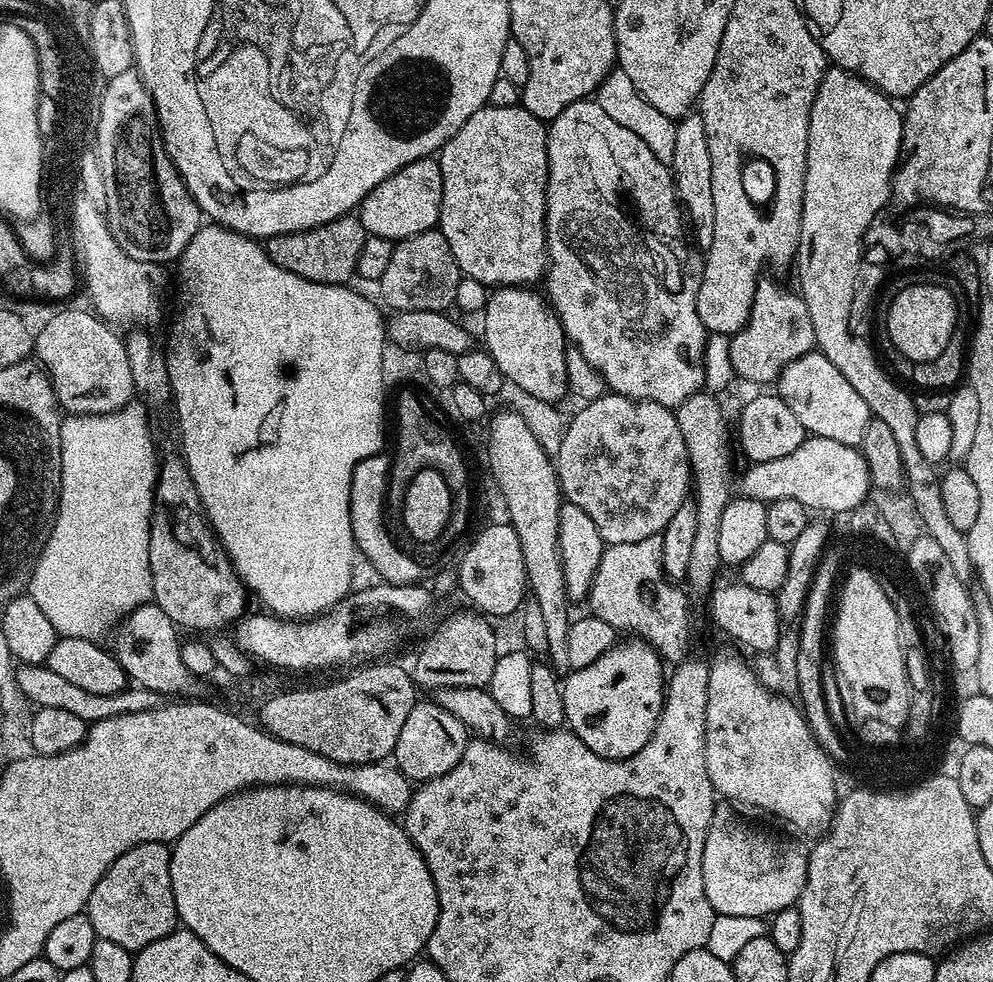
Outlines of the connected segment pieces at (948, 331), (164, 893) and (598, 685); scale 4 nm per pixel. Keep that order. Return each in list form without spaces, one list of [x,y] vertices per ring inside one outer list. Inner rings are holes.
[[[918,284],[902,290],[894,298],[886,315],[888,336],[908,362],[930,362],[946,350],[946,342],[957,332],[956,302],[948,289],[938,284]]]
[[[146,842],[126,850],[122,858],[118,858],[106,870],[102,878],[98,878],[98,886],[94,886],[94,894],[90,894],[86,915],[94,926],[97,937],[106,942],[114,942],[126,951],[135,954],[150,946],[150,942],[158,942],[158,938],[166,938],[166,934],[175,932],[178,927],[174,890],[170,886],[170,858],[172,850],[169,845],[158,842]]]
[[[621,639],[598,662],[569,671],[562,680],[567,727],[594,754],[607,760],[625,760],[638,754],[650,742],[664,709],[665,661],[647,639],[628,639],[632,640]]]

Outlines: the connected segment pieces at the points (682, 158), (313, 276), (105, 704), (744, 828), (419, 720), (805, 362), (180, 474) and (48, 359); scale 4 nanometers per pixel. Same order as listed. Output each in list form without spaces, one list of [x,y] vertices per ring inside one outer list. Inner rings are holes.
[[[693,110],[676,121],[672,181],[676,184],[676,199],[682,205],[686,224],[692,227],[695,247],[706,250],[714,238],[714,186],[710,174],[710,146],[706,146],[706,126],[702,126],[699,111]]]
[[[349,214],[305,232],[267,237],[266,247],[268,257],[275,264],[282,266],[282,270],[290,270],[290,274],[298,274],[298,278],[319,284],[347,285],[351,281],[348,279],[356,276],[356,263],[368,238],[369,234],[362,226],[359,215]]]
[[[23,664],[16,670],[16,681],[25,699],[38,708],[61,708],[82,718],[84,722],[96,723],[110,717],[117,717],[122,713],[144,713],[146,710],[156,709],[165,703],[166,698],[158,691],[146,690],[139,686],[130,686],[112,695],[93,694],[88,690],[59,677],[46,664]]]
[[[728,802],[717,803],[712,809],[712,821],[708,827],[702,854],[703,889],[717,915],[770,918],[782,909],[793,907],[799,901],[808,873],[808,852],[806,848],[803,849],[790,840],[779,840],[778,837],[747,824],[735,810],[737,811]]]
[[[418,702],[410,714],[407,715],[406,722],[399,731],[396,748],[394,751],[394,764],[399,768],[401,774],[409,782],[423,782],[442,778],[454,766],[458,766],[458,758],[466,754],[466,746],[470,739],[470,732],[462,721],[459,721],[454,714],[444,710],[433,702]]]
[[[813,350],[794,358],[794,362],[780,371],[778,387],[780,399],[790,406],[790,410],[794,410],[805,433],[834,438],[834,442],[853,446],[859,446],[862,442],[862,434],[870,419],[866,402],[862,402],[858,390],[854,390],[854,386],[842,378],[842,370],[838,370],[838,366],[834,366],[834,362],[830,362],[830,358],[823,356],[820,351]]]
[[[173,450],[159,457],[158,471],[156,473],[156,498],[152,502],[152,525],[150,526],[150,574],[152,575],[152,600],[160,607],[162,614],[166,614],[166,618],[170,618],[170,622],[176,624],[177,629],[185,630],[189,628],[189,633],[204,634],[200,632],[210,632],[209,634],[219,633],[227,626],[235,625],[236,621],[241,616],[245,615],[246,609],[244,608],[250,601],[249,593],[244,587],[244,582],[241,580],[240,575],[236,573],[236,568],[232,565],[232,560],[226,554],[224,547],[220,545],[220,540],[216,536],[215,530],[212,529],[212,523],[209,522],[207,514],[204,512],[204,507],[200,504],[200,495],[194,486],[194,482],[190,478],[190,470],[186,466],[183,455],[179,451]]]
[[[60,308],[46,324],[45,330],[35,337],[34,356],[52,379],[52,395],[65,413],[74,416],[97,416],[116,412],[133,403],[136,391],[134,378],[130,374],[130,358],[126,358],[126,346],[121,333],[116,333],[119,331],[100,316],[88,312],[83,312],[80,308]]]

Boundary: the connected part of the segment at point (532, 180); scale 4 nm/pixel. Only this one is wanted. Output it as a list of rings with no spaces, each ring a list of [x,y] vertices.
[[[485,106],[479,108],[466,122],[466,126],[462,126],[462,130],[458,130],[458,134],[454,134],[454,138],[450,138],[450,142],[444,144],[444,147],[438,153],[438,159],[442,170],[442,206],[440,207],[438,231],[444,235],[446,242],[450,242],[454,262],[458,262],[461,273],[467,279],[477,280],[486,286],[535,285],[537,283],[535,280],[539,276],[541,279],[545,275],[548,266],[546,226],[544,225],[544,219],[546,218],[546,186],[548,185],[548,129],[545,121],[538,119],[534,114],[530,114],[530,110],[526,110],[522,106],[514,108],[510,106],[502,106],[501,108]]]

